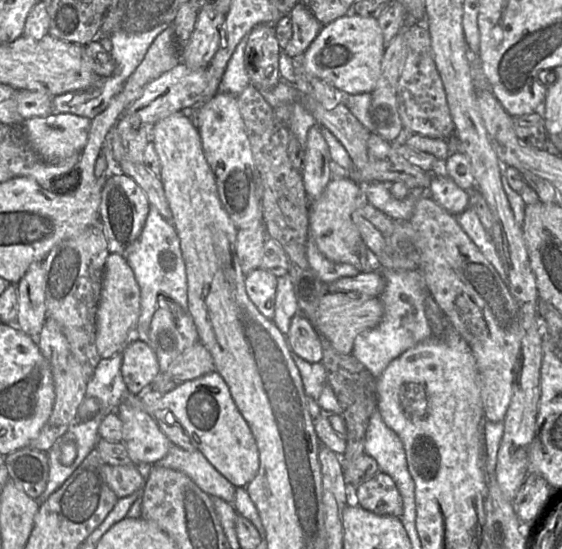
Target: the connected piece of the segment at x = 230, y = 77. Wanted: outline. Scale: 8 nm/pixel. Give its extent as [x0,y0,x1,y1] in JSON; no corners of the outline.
[220,34,251,96]

